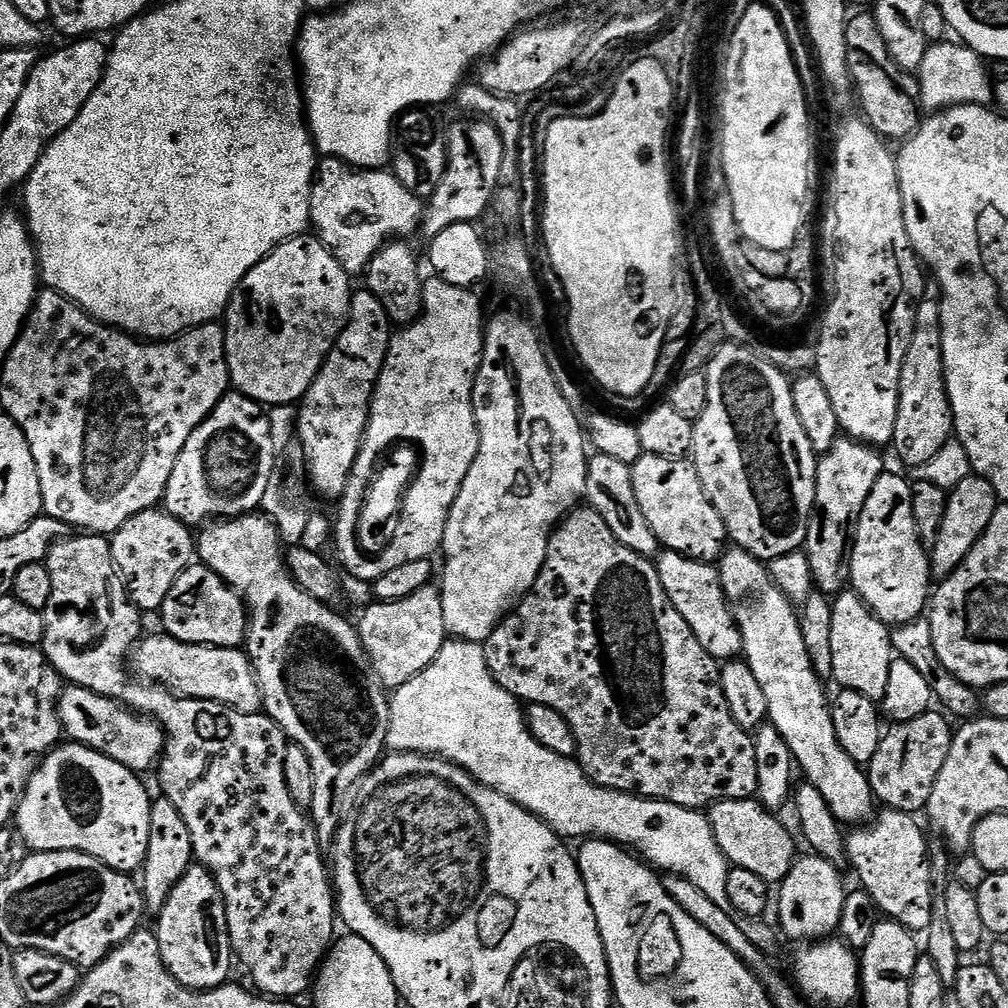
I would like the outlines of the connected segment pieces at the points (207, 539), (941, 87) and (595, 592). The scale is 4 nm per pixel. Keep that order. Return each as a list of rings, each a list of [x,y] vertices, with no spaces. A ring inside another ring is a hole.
[[[249,514],[247,516],[233,516],[212,523],[203,529],[204,532],[198,536],[198,560],[199,563],[206,565],[210,570],[214,570],[214,574],[221,576],[225,582],[232,587],[235,592],[240,593],[244,598],[244,603],[248,609],[248,634],[246,637],[246,655],[252,661],[252,669],[256,672],[256,680],[260,684],[260,698],[262,701],[263,711],[270,717],[274,723],[281,728],[291,743],[297,744],[302,750],[306,750],[306,758],[310,758],[310,770],[314,770],[314,798],[312,799],[312,807],[310,815],[312,817],[312,825],[316,827],[316,836],[320,839],[321,845],[335,845],[336,835],[342,823],[342,811],[340,807],[344,804],[344,799],[352,792],[352,787],[356,783],[363,781],[368,773],[376,767],[378,761],[385,755],[386,745],[388,743],[388,719],[390,718],[389,693],[386,691],[384,683],[378,678],[378,674],[374,670],[374,666],[370,662],[370,658],[366,654],[366,650],[360,641],[360,633],[357,625],[352,624],[348,620],[343,620],[338,613],[332,609],[325,601],[315,600],[310,594],[306,594],[306,590],[302,590],[302,586],[298,586],[298,582],[294,582],[294,578],[288,572],[286,563],[286,548],[281,543],[279,531],[276,524],[272,520],[271,515],[265,514]]]
[[[929,43],[926,58],[922,58],[918,73],[921,105],[932,114],[946,108],[955,108],[958,104],[991,105],[994,100],[994,80],[990,68],[988,72],[989,65],[985,57],[979,56],[973,48],[963,43],[948,43]]]
[[[577,506],[556,525],[552,537],[548,539],[548,553],[532,591],[488,635],[483,649],[492,677],[510,695],[528,704],[550,706],[558,710],[566,722],[570,722],[570,730],[576,739],[578,763],[598,786],[631,796],[643,796],[645,800],[665,800],[674,806],[697,810],[711,809],[712,805],[721,804],[723,800],[750,800],[759,793],[756,741],[745,728],[734,722],[734,714],[730,714],[726,694],[722,694],[720,685],[721,665],[705,650],[702,642],[694,638],[694,630],[690,630],[686,618],[682,618],[674,602],[670,602],[655,563],[649,557],[640,556],[622,546],[622,542],[614,538],[610,526],[606,526],[602,514],[593,508]]]

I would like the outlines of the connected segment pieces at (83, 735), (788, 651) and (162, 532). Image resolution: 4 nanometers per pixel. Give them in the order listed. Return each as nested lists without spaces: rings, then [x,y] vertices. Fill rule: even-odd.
[[[65,687],[60,693],[58,714],[63,735],[69,741],[106,754],[106,758],[114,758],[114,762],[126,766],[131,772],[145,774],[151,768],[153,771],[164,754],[164,729],[155,720],[137,714],[120,701],[106,698],[94,690]]]
[[[733,547],[731,550],[725,551],[722,559],[718,564],[720,570],[720,585],[724,591],[724,597],[727,598],[732,610],[732,617],[736,619],[738,630],[742,634],[742,642],[744,643],[744,650],[742,653],[743,659],[750,666],[750,670],[754,670],[754,678],[758,678],[759,684],[762,685],[762,691],[766,694],[766,702],[768,703],[768,720],[778,730],[778,734],[782,734],[782,738],[786,742],[786,746],[792,751],[792,759],[804,771],[803,779],[815,786],[819,792],[822,793],[822,798],[826,798],[826,806],[830,806],[830,810],[834,814],[834,818],[839,820],[841,825],[860,826],[865,822],[871,821],[874,816],[872,812],[872,804],[874,805],[874,797],[872,794],[872,787],[868,781],[867,771],[861,765],[854,762],[854,758],[850,758],[850,754],[846,754],[846,750],[842,750],[842,746],[838,742],[838,734],[834,732],[834,722],[832,721],[832,710],[830,707],[830,696],[824,693],[825,681],[821,676],[812,669],[810,662],[810,654],[806,650],[806,641],[802,638],[802,630],[800,629],[800,617],[797,609],[794,607],[788,596],[782,591],[781,588],[774,582],[774,578],[768,572],[768,564],[763,560],[756,560],[749,552],[743,552],[742,549]]]
[[[155,507],[134,514],[117,532],[111,533],[110,543],[116,569],[120,572],[124,586],[128,590],[128,599],[140,609],[141,613],[159,613],[166,602],[166,594],[170,594],[174,582],[178,582],[181,574],[193,563],[194,532],[193,536],[192,532],[193,529],[189,525],[183,524],[181,520],[174,518],[170,513]]]

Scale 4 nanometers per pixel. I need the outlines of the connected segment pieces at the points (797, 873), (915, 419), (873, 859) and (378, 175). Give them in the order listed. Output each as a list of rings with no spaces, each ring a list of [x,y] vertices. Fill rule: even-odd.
[[[801,855],[793,863],[790,874],[779,885],[778,928],[787,939],[789,936],[792,940],[820,942],[831,937],[840,927],[846,887],[844,888],[844,880],[840,877],[841,869],[837,865],[830,863],[825,856],[807,855]]]
[[[921,300],[916,307],[916,325],[906,350],[906,362],[902,362],[898,419],[895,422],[892,448],[896,450],[901,462],[912,470],[934,458],[954,432],[952,407],[944,377],[941,322],[940,300]]]
[[[893,808],[881,811],[867,826],[860,826],[856,832],[847,837],[846,860],[856,871],[856,876],[861,880],[863,891],[874,898],[881,913],[889,920],[897,920],[906,926],[913,934],[927,933],[932,917],[934,893],[932,891],[932,862],[930,859],[930,840],[924,837],[920,824],[911,812],[899,812]]]
[[[324,158],[319,161],[316,179],[312,182],[312,219],[311,227],[314,229],[315,235],[330,250],[330,254],[334,254],[336,261],[342,266],[342,270],[348,272],[349,277],[356,278],[356,275],[363,273],[367,269],[368,264],[374,258],[374,254],[385,244],[389,243],[393,238],[412,238],[415,232],[421,227],[424,219],[425,201],[421,197],[410,194],[410,190],[406,190],[406,186],[402,186],[402,182],[398,182],[398,178],[393,176],[388,170],[353,170],[345,165],[344,161],[335,158]]]

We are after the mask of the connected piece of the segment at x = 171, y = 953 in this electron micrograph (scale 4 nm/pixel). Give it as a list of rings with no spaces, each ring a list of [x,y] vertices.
[[[193,866],[174,886],[166,906],[158,914],[160,920],[154,925],[156,941],[160,947],[160,957],[168,968],[168,973],[177,980],[184,988],[190,988],[198,992],[206,992],[210,988],[220,988],[229,983],[232,972],[232,960],[234,964],[234,953],[232,950],[232,939],[228,933],[228,911],[224,905],[224,895],[216,884],[216,879],[206,868]]]

